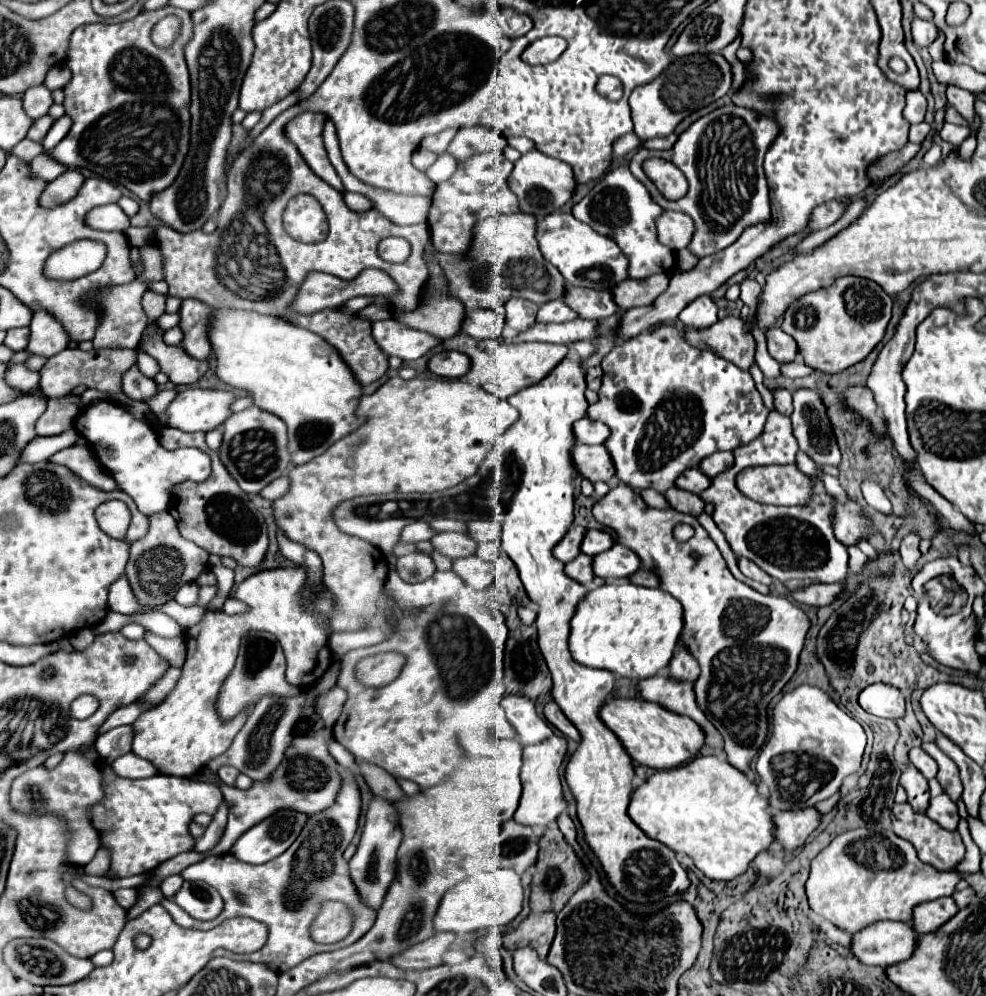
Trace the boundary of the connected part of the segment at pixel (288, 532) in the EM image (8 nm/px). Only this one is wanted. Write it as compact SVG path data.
M392 377L388 379L376 393L372 395L364 395L360 399L360 407L358 407L358 413L366 415L368 421L366 425L362 425L358 431L346 435L344 439L336 441L330 449L326 449L322 455L314 457L312 461L304 463L304 465L296 465L290 473L288 473L288 479L290 479L290 489L286 495L282 495L280 499L276 499L272 503L272 509L274 509L274 519L276 519L276 525L278 529L290 539L290 541L296 541L304 547L310 547L312 551L316 551L322 559L322 565L324 565L324 587L334 595L334 613L332 613L332 619L330 619L330 625L334 631L342 633L342 631L358 631L358 629L364 629L368 625L368 619L372 619L376 615L376 599L384 587L384 581L386 581L386 575L388 575L388 567L386 567L386 557L380 549L376 549L374 545L370 543L362 543L362 539L346 539L346 533L338 531L338 529L320 529L320 523L330 523L330 517L332 517L332 509L344 501L344 499L352 499L352 497L360 497L360 495L382 495L382 493L392 493L392 491L402 491L402 493L436 493L436 491L442 491L442 489L452 489L454 485L466 481L468 477L472 477L478 467L482 465L486 453L498 443L500 435L512 425L514 419L518 419L518 411L508 403L508 401L502 401L502 399L496 399L494 395L486 393L482 387L474 387L470 383L464 383L464 381L448 381L448 379L410 379L410 381L404 381L400 377Z

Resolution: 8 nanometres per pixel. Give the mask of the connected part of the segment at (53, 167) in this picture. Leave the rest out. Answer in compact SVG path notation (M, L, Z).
M46 153L38 155L38 157L36 157L34 161L30 161L28 165L30 165L30 175L32 175L32 177L40 177L40 179L44 179L44 181L52 181L52 179L56 179L60 173L66 171L64 165L56 163L56 161L50 159Z

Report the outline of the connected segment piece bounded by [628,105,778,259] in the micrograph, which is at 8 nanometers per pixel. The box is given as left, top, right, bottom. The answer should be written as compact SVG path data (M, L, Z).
M726 105L714 109L712 113L694 121L668 151L648 151L638 149L630 159L628 167L638 177L638 181L646 183L646 175L642 171L642 161L648 157L662 157L674 163L688 179L688 193L678 201L666 201L650 183L650 195L662 209L672 209L686 213L694 221L694 237L688 245L688 251L698 259L708 257L710 253L718 253L732 245L740 233L754 223L762 223L770 219L770 199L768 185L764 177L764 153L778 135L778 127L768 117L758 117L758 113L750 109L742 109L736 105Z

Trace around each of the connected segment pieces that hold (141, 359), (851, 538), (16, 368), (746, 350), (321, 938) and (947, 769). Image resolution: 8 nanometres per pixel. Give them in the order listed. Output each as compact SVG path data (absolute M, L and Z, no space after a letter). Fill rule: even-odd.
M138 349L138 369L146 375L146 377L154 377L158 371L160 371L160 367L158 367L158 363L150 357L150 355L146 355L146 353L142 353L140 349Z
M848 501L846 507L836 503L836 517L834 517L834 533L838 541L844 545L854 545L860 537L868 539L868 525L870 521L860 515L860 505Z
M24 363L12 365L12 367L6 371L6 383L8 383L12 389L18 389L20 393L26 393L26 391L36 389L36 387L38 387L38 381L40 381L40 373L28 371Z
M726 317L710 329L688 329L684 339L696 349L702 349L704 343L718 357L728 359L742 369L748 369L754 363L756 343L750 335L750 323L744 323L740 317Z
M324 901L320 913L314 917L310 935L316 943L336 943L350 933L352 917L342 903Z
M922 743L922 749L938 763L938 783L942 785L944 793L956 803L962 795L962 781L958 775L958 765L954 765L954 761L942 753L942 749L938 749L936 743Z

